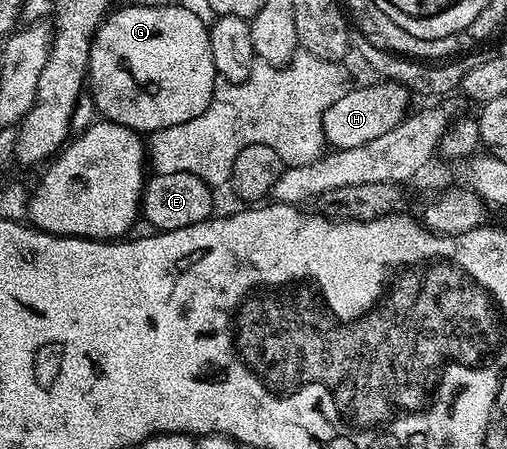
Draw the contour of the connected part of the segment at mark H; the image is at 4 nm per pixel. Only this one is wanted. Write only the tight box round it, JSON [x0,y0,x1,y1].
[321,81,410,150]

